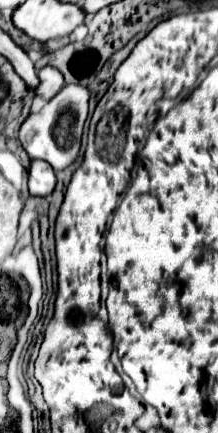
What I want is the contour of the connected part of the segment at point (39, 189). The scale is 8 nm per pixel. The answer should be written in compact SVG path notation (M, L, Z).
M33 160L29 168L29 192L33 196L49 196L55 190L57 178L53 168L43 160Z

